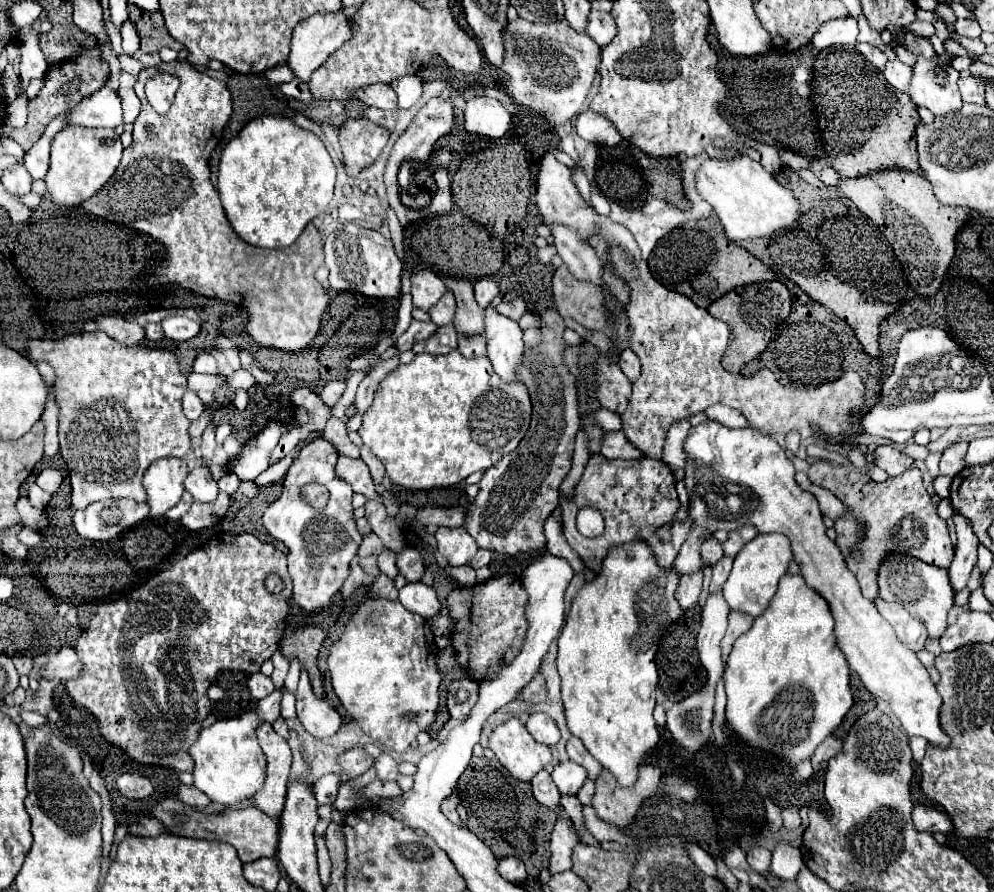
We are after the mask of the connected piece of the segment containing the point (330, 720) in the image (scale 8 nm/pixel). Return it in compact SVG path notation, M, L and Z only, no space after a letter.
M305 668L301 670L297 688L297 718L303 728L315 738L329 738L341 730L341 716L325 700L319 700L309 684Z

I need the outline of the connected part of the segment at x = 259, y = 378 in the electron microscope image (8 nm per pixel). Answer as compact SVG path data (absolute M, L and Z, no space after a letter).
M242 366L242 368L250 372L254 376L258 384L271 385L275 383L275 377L273 376L273 374L266 371L262 371L256 366Z

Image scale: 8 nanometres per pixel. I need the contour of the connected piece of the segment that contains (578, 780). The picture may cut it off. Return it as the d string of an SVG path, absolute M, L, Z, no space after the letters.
M567 760L567 762L557 764L551 776L561 796L575 796L587 778L587 772L583 770L583 766Z

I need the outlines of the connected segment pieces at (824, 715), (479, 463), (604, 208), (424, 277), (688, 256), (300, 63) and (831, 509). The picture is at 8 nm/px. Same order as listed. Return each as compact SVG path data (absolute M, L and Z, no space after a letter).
M785 574L781 580L779 580L779 590L777 594L771 598L769 602L769 608L759 616L755 618L751 630L743 636L739 636L733 644L733 650L727 658L727 664L725 664L725 674L723 674L723 682L725 682L725 692L727 692L727 706L725 706L725 724L729 728L729 732L739 738L743 744L747 744L749 748L753 750L759 750L759 752L765 752L765 754L771 754L771 756L777 756L779 758L779 764L783 766L789 766L791 770L795 770L803 760L811 758L815 748L827 738L833 734L833 730L841 724L841 720L845 718L845 714L849 712L851 704L853 704L853 694L851 694L851 688L849 688L849 666L847 666L847 658L845 654L837 648L835 644L835 636L833 636L833 618L831 618L831 612L829 612L829 606L827 602L815 592L811 590L805 580L801 576L789 576Z
M459 350L447 356L419 354L411 364L399 364L377 386L373 404L363 414L359 436L383 462L393 484L403 488L441 488L465 480L473 472L489 470L503 454L515 450L531 422L531 398L523 382L505 384L495 374L487 356L465 358Z
M597 190L591 192L591 206L593 206L597 213L609 216L610 202L605 196L601 195L601 192Z
M421 270L411 276L411 296L413 296L413 306L421 308L423 312L429 312L435 302L447 292L445 282L431 270Z
M701 218L675 228L659 240L647 264L653 276L663 286L685 294L701 308L707 308L711 302L715 302L737 286L775 278L775 272L767 268L761 260L757 260L745 248L727 240L727 236L723 234L723 226L717 218Z
M343 12L313 14L311 18L299 22L299 26L295 26L287 66L295 74L295 78L299 78L301 82L309 82L309 76L313 74L313 70L317 70L349 38L351 38L351 28L349 28L349 20L343 16Z
M797 472L795 474L795 480L797 480L797 484L801 484L803 490L811 492L817 498L817 502L821 506L821 512L827 514L831 520L839 520L839 518L843 518L843 516L849 514L849 508L839 498L835 498L835 494L831 494L829 490L825 490L821 486L811 484L805 472Z

